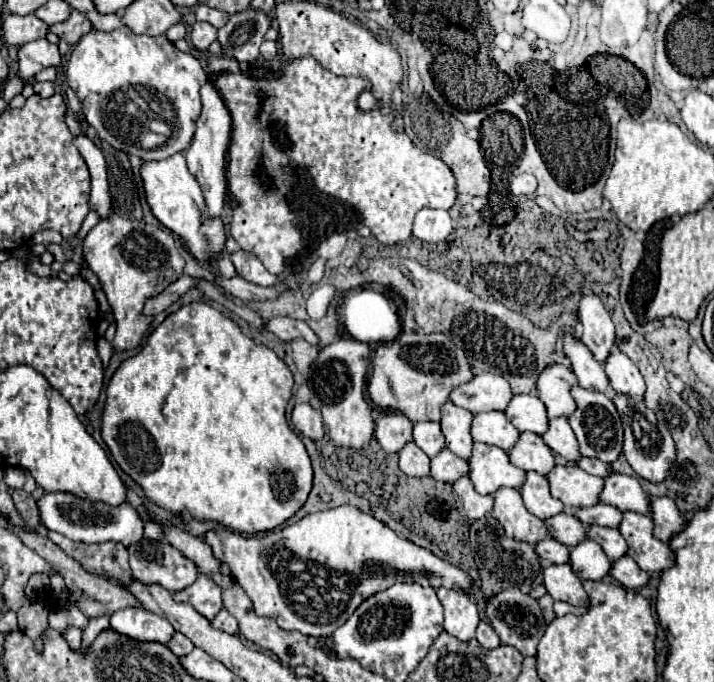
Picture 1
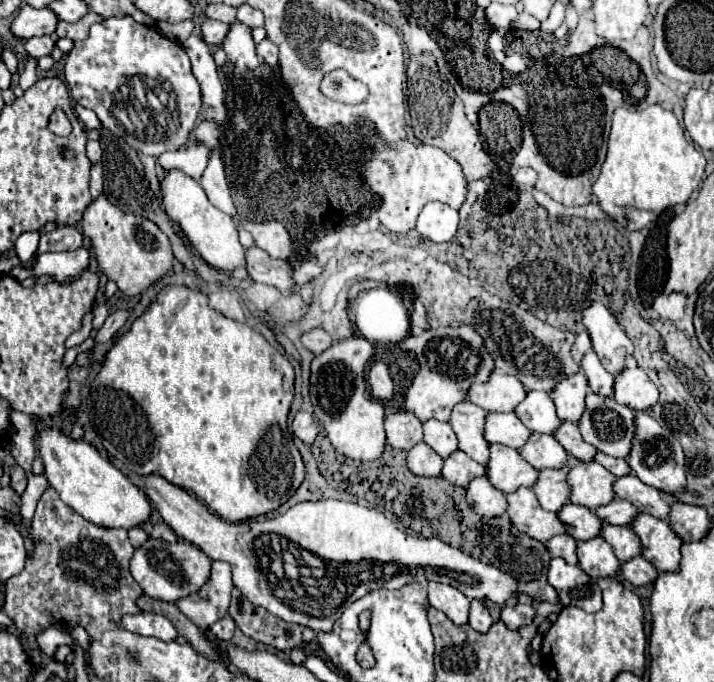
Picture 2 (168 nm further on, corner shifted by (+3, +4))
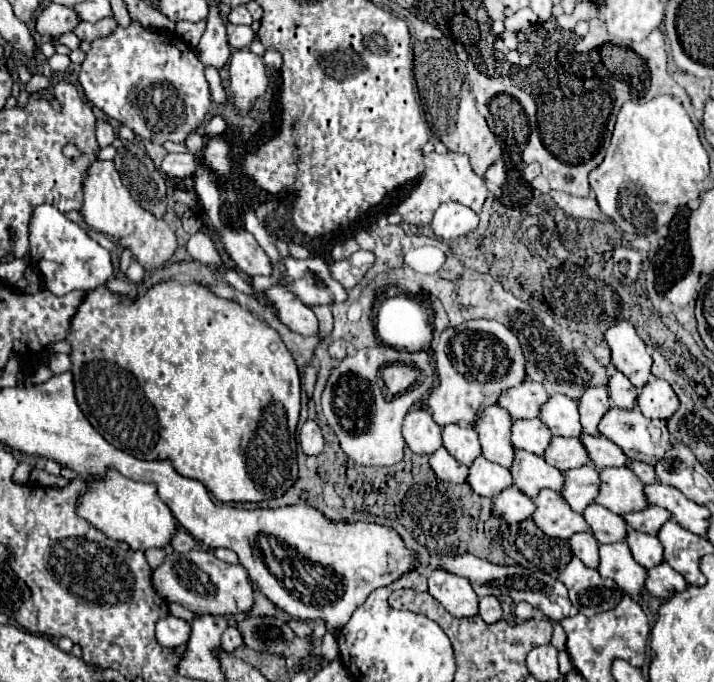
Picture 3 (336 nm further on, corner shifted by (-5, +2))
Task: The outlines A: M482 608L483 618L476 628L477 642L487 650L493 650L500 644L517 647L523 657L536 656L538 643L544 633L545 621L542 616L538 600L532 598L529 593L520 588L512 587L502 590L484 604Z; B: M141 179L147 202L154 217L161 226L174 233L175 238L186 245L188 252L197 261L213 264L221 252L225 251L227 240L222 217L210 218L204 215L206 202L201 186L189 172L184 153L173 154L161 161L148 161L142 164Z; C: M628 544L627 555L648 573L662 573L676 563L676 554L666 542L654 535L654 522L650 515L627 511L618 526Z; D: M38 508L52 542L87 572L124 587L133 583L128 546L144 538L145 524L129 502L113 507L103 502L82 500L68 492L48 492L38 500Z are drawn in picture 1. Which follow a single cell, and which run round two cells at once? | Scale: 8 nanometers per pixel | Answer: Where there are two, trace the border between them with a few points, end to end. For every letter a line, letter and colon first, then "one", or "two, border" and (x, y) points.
A: two, border (484, 616), (493, 629), (502, 642)
B: one
C: one
D: two, border (49, 530), (57, 531), (74, 541), (93, 543), (112, 540), (121, 542), (127, 547)

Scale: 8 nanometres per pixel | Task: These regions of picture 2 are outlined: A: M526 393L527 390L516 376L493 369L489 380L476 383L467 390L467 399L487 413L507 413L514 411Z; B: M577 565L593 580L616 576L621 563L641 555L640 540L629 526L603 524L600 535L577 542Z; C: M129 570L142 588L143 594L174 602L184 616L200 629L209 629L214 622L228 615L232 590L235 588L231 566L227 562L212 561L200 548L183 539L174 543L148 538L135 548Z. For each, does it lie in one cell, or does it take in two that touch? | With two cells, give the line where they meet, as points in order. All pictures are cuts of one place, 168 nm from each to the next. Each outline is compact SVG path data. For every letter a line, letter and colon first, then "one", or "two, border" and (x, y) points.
A: one
B: two, border (599, 536), (610, 546), (620, 563)
C: two, border (213, 561), (210, 564), (207, 579), (194, 591), (181, 596), (174, 602)

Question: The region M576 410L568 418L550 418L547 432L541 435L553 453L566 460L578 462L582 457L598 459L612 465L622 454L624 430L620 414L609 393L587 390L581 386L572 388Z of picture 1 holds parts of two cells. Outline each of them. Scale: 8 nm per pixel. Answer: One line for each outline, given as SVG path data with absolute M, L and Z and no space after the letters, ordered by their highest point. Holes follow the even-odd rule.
M579 385L572 388L571 394L576 402L576 410L571 413L568 421L577 437L582 457L598 459L612 465L622 454L624 430L611 394L587 390Z
M550 418L547 432L541 435L553 453L566 460L578 462L582 458L577 437L573 433L568 418Z

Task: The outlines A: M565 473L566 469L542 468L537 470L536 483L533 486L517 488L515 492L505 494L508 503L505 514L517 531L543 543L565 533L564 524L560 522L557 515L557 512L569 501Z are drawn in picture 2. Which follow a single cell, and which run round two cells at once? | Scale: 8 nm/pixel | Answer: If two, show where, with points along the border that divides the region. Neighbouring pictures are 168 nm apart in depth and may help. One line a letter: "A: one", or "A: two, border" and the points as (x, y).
A: two, border (531, 486), (531, 490), (538, 503), (545, 510), (556, 513)

